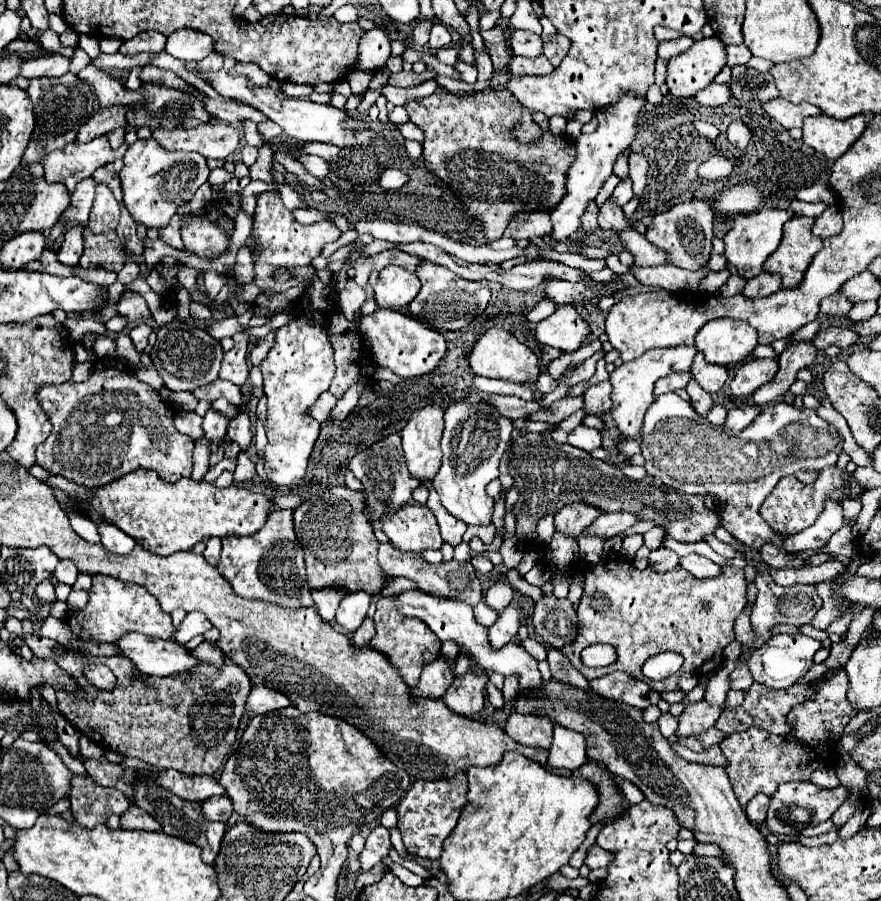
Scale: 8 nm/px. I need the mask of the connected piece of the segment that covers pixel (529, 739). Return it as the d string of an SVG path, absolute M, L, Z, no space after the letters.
M512 713L506 721L506 735L522 745L550 749L552 743L552 727L548 721L540 721L540 717L520 717L520 713Z

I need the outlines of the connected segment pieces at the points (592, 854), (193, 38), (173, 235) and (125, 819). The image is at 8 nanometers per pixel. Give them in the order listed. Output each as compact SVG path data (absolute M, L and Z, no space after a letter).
M592 845L586 853L586 859L584 863L590 867L590 869L598 869L598 867L608 867L608 861L612 861L612 855L604 849L600 849L598 845Z
M180 29L170 37L170 55L182 61L202 61L212 53L212 39L194 29Z
M175 214L168 223L168 225L160 229L160 239L162 239L164 243L168 243L168 245L172 245L174 249L184 249L184 245L182 245L182 238L180 233L183 218L184 216Z
M132 805L122 817L120 817L120 827L122 829L144 829L144 831L162 831L160 823L144 813L144 809Z

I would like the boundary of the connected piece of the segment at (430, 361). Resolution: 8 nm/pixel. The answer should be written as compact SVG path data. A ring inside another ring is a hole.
M376 309L372 315L362 317L360 332L363 339L368 341L367 347L371 349L369 351L374 361L380 367L388 367L390 371L394 371L404 379L412 379L434 371L434 367L446 353L446 341L438 331L432 331L424 327L420 321L394 309Z

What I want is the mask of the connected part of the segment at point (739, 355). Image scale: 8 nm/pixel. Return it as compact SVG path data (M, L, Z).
M722 317L700 327L694 347L704 355L708 363L726 365L746 361L756 343L756 329L744 321Z

